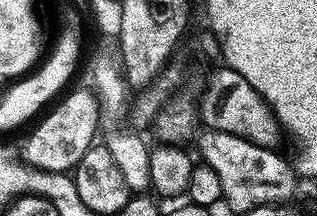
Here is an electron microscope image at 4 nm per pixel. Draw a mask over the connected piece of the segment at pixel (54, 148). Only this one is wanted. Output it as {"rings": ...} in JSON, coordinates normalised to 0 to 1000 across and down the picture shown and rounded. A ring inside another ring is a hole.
{"rings":[[[290,417],[230,421],[104,611],[91,625],[91,648],[79,662],[79,718],[73,713],[76,750],[95,773],[117,773],[126,792],[199,792],[208,801],[227,796],[240,778],[243,755],[262,727],[262,708],[274,708],[281,681],[297,676],[300,648],[312,625],[312,574],[319,528],[306,500],[306,444]]]}

